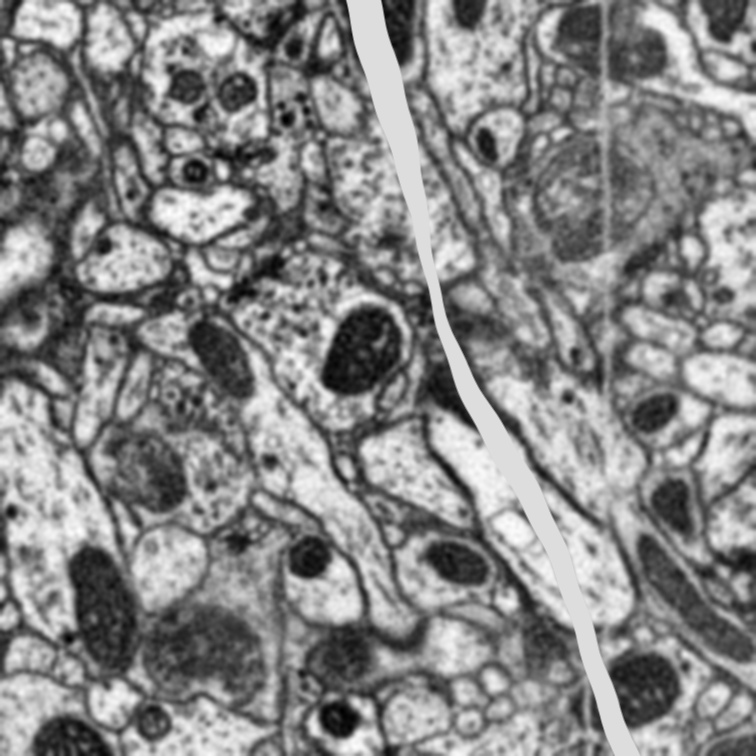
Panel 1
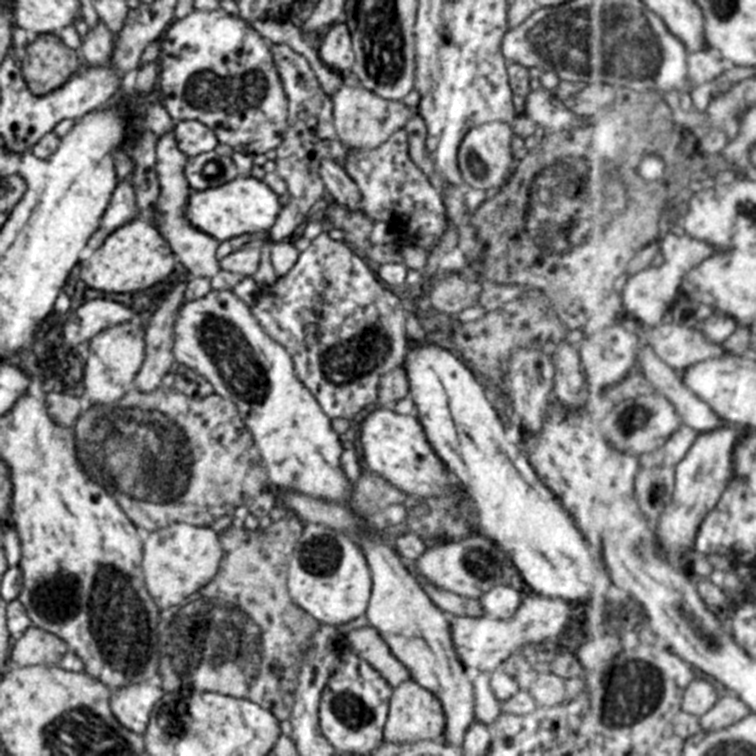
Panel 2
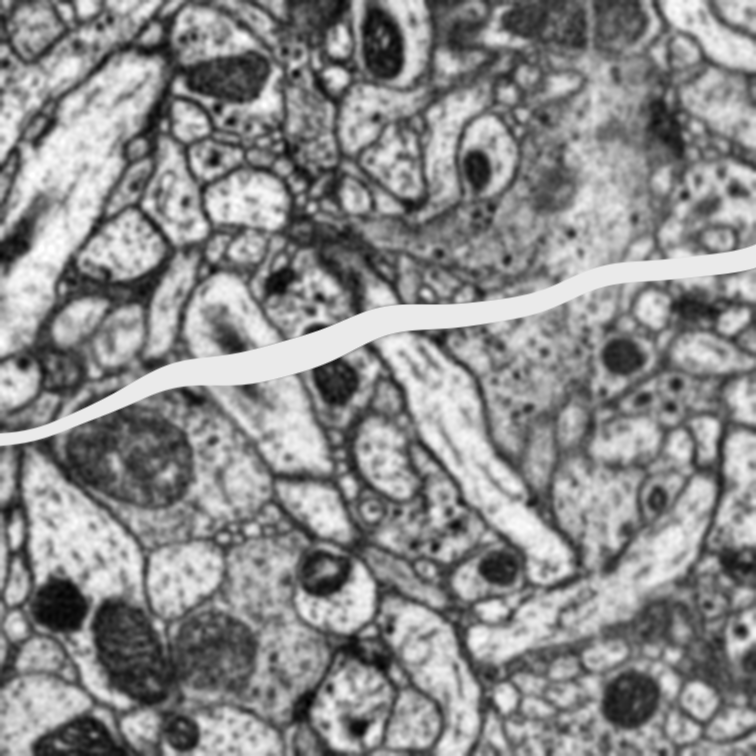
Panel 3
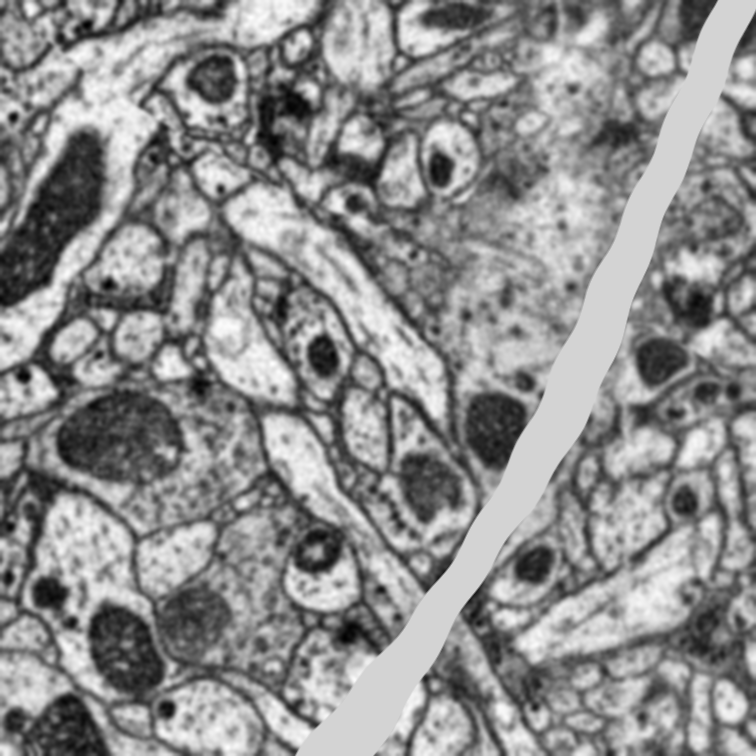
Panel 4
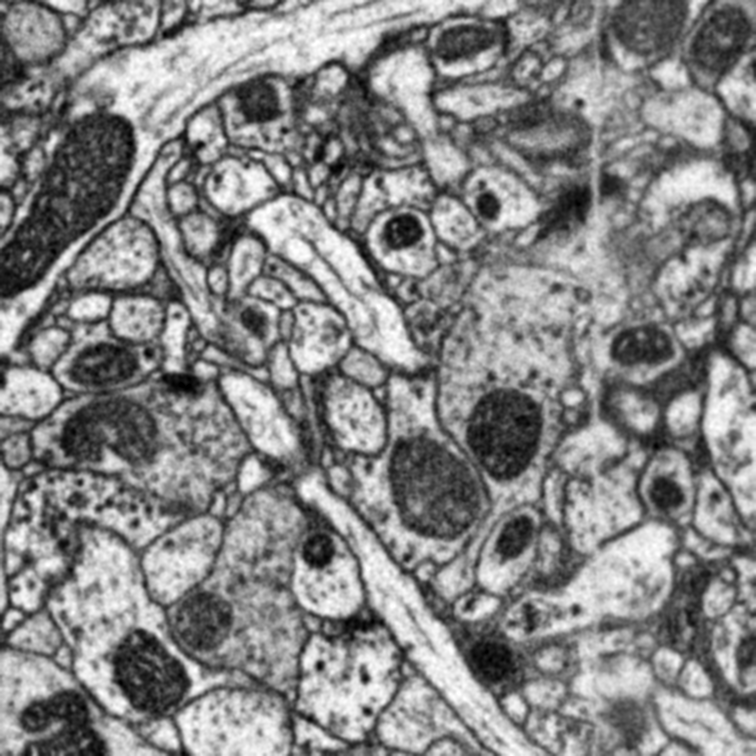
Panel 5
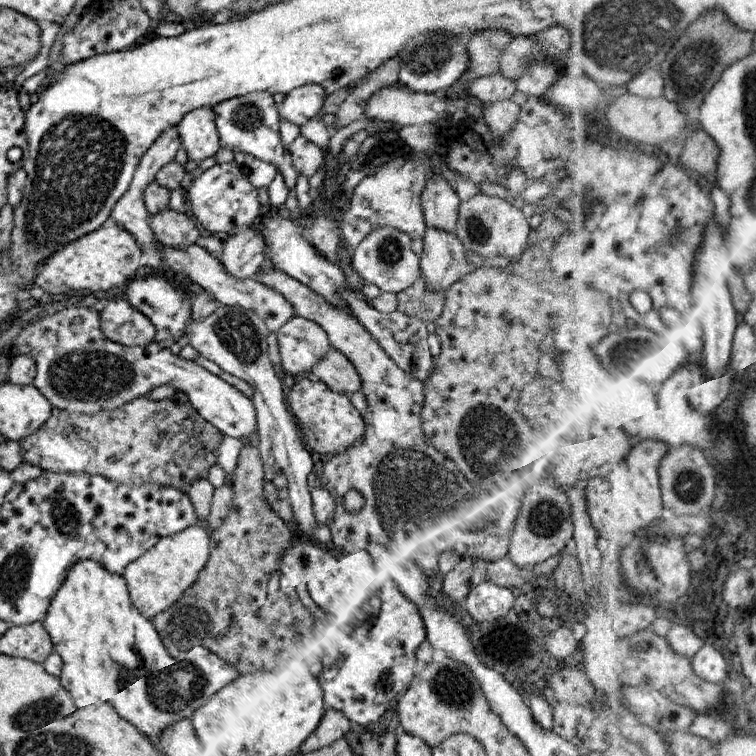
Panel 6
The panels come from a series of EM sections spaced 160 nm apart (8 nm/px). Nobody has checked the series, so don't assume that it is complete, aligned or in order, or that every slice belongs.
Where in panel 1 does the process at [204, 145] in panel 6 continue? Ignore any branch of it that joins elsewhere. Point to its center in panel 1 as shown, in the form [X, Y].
[178, 140]

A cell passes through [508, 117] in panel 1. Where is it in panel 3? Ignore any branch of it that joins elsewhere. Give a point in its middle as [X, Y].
[488, 154]

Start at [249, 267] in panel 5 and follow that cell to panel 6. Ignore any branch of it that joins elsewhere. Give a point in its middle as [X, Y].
[241, 255]

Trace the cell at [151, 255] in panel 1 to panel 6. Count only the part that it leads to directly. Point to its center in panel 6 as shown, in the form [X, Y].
[108, 258]

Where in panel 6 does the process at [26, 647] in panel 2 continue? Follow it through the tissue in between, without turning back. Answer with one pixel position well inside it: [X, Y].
[32, 642]

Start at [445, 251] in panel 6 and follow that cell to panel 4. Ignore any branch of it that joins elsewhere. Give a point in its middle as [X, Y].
[398, 182]

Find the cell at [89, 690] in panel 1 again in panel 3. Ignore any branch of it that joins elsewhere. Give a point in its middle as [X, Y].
[140, 728]

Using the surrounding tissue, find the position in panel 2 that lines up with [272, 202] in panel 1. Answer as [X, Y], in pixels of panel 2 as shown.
[282, 199]

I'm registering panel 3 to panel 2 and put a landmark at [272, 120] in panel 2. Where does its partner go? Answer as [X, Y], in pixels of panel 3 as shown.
[268, 104]

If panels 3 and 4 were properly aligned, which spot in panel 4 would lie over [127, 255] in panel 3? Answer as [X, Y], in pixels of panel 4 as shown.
[135, 268]

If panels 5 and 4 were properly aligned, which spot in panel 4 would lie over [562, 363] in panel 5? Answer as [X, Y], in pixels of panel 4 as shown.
[549, 356]

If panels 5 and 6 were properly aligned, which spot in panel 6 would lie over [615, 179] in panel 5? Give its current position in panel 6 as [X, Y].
[597, 190]

